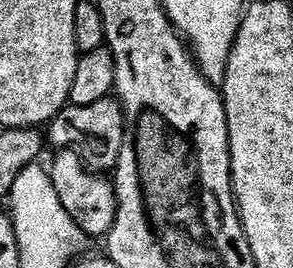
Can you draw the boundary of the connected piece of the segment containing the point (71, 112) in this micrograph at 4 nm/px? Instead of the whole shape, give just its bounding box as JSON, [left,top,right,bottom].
[46,97,124,173]

